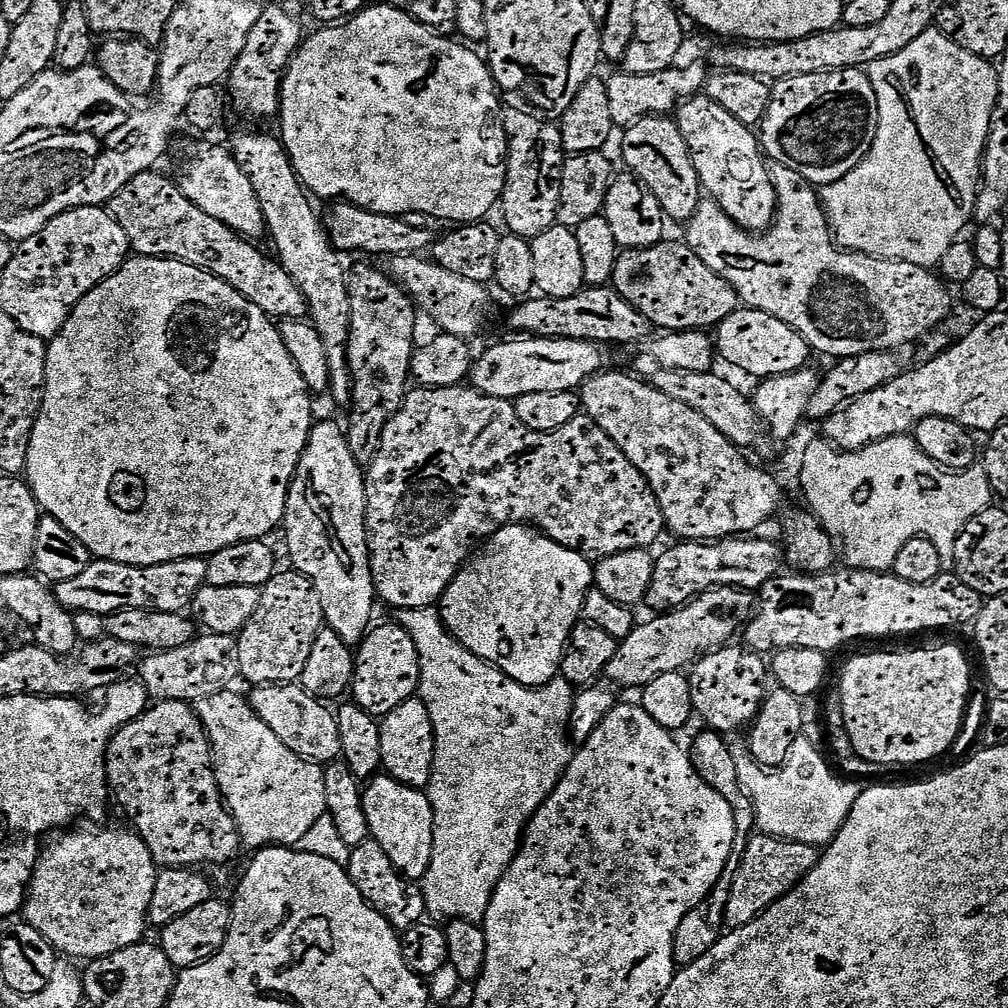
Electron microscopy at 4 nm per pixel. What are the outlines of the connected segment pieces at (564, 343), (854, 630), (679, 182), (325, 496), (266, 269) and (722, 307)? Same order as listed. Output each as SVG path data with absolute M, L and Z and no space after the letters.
M569 338L520 339L524 340L508 340L505 344L486 349L481 356L479 353L470 373L471 387L487 396L514 401L522 394L536 394L538 390L571 392L579 389L589 376L601 371L601 349L589 341Z
M840 566L819 574L777 574L764 585L764 605L759 605L747 625L747 643L761 654L778 648L809 648L832 654L835 648L860 640L863 636L908 636L911 632L932 632L935 628L952 628L955 624L975 621L982 598L954 574L935 576L930 582L906 582L888 572L861 572Z
M664 114L642 116L623 129L624 141L620 148L624 151L624 160L631 171L658 198L665 217L669 221L688 221L697 204L702 199L700 179L694 170L694 162L690 158L690 150L678 130L675 119Z
M324 420L321 424L320 421L313 423L312 433L302 450L298 470L288 491L282 525L284 540L288 543L288 556L292 559L291 567L310 580L314 590L318 590L325 625L350 646L359 645L364 639L364 633L373 623L372 607L378 604L368 553L365 475L365 469L354 458L354 454L350 454L345 429L341 425L339 428L332 420Z
M140 170L133 174L130 182L126 182L111 200L110 211L118 226L126 230L128 247L135 255L162 256L205 268L254 302L254 306L267 316L283 320L308 316L308 303L300 293L300 287L294 278L290 278L279 259L259 252L251 239L218 222L218 218L210 218L206 210L198 210L190 198L180 193L179 183L175 179L167 180L160 170Z
M661 242L649 248L623 249L617 255L616 263L612 265L611 287L616 289L619 296L626 298L626 302L630 302L630 306L634 306L638 314L645 316L649 325L656 327L657 324L660 328L668 328L664 330L672 334L684 334L689 330L696 330L692 328L715 329L716 325L741 307L739 296L730 286L730 282L714 274L714 270L710 270L710 266L706 266L706 262L702 262L702 258L698 258L698 254L694 254L694 250L690 250L687 243L668 243Z

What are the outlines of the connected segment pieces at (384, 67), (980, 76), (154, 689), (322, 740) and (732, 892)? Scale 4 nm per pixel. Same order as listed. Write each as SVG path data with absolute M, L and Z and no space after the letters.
M390 2L371 4L361 8L347 22L320 26L317 32L312 32L309 36L307 33L288 62L278 97L281 132L279 135L282 137L285 150L288 151L297 178L313 197L321 196L322 199L328 200L327 202L357 204L359 208L378 214L401 218L411 217L411 212L417 212L420 216L445 216L446 219L453 220L451 223L456 226L483 221L487 217L484 215L491 208L497 207L500 195L504 192L508 169L508 135L504 132L499 96L501 93L498 91L491 68L481 53L479 56L468 49L471 47L467 43L459 39L447 40L444 34L418 22L409 12L395 8Z
M929 30L914 38L910 46L898 50L898 54L890 54L881 60L874 60L866 68L868 81L876 95L874 105L874 131L870 136L870 143L864 158L858 167L850 170L850 174L843 176L838 182L825 184L822 188L822 200L825 205L840 204L844 211L844 225L838 228L838 240L845 249L855 250L882 260L894 260L902 264L913 264L919 268L929 270L939 265L942 254L946 254L948 245L952 244L961 235L960 232L967 222L968 216L973 215L976 190L980 179L980 159L984 156L984 143L990 130L990 118L994 114L994 106L998 98L998 72L993 61L982 56L970 54L962 46L958 46L945 32Z
M200 634L189 644L177 648L166 648L139 661L138 679L153 701L186 700L199 702L215 692L223 692L229 687L232 679L240 676L238 646L236 636L226 634Z
M296 682L258 684L251 691L246 699L254 714L258 714L258 718L262 718L262 722L266 722L266 726L270 726L270 730L274 730L274 734L294 750L294 754L315 760L321 766L341 759L336 713L325 701L311 696Z
M756 834L756 837L744 848L744 857L741 858L740 865L732 876L732 885L728 888L728 900L723 901L725 925L729 929L734 929L754 922L754 918L762 915L775 900L780 900L791 888L795 888L807 872L814 870L814 866L819 861L820 852L815 844L803 844L793 840L780 840L777 836Z

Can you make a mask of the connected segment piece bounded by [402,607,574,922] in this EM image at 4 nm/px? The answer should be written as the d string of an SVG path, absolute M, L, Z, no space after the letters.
M435 607L431 608L410 608L403 613L402 623L404 628L414 638L414 646L418 650L420 659L420 686L418 689L419 699L423 700L426 710L430 710L432 728L436 732L436 749L434 750L434 762L432 763L432 777L426 789L428 801L432 804L434 814L434 854L430 858L430 866L426 870L422 881L422 891L424 894L424 906L427 915L432 918L444 916L443 918L459 918L473 922L483 921L484 911L488 908L488 903L495 892L498 882L504 877L504 872L512 865L512 859L520 851L522 843L522 833L528 826L528 821L532 819L539 808L541 808L552 793L560 777L563 776L568 764L572 761L574 744L568 741L568 724L574 720L574 688L567 680L557 678L551 680L549 684L543 684L537 688L531 688L525 684L514 682L505 672L495 668L494 665L480 660L466 646L462 646L448 633L439 611Z

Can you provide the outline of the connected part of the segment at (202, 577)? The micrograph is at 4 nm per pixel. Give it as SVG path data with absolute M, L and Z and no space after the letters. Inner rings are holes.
M195 556L174 562L162 562L158 566L126 566L109 560L93 559L78 574L78 578L66 578L66 582L54 585L56 600L73 614L93 612L97 618L108 616L123 608L146 608L150 612L179 612L191 605L200 588L208 583L207 559Z

